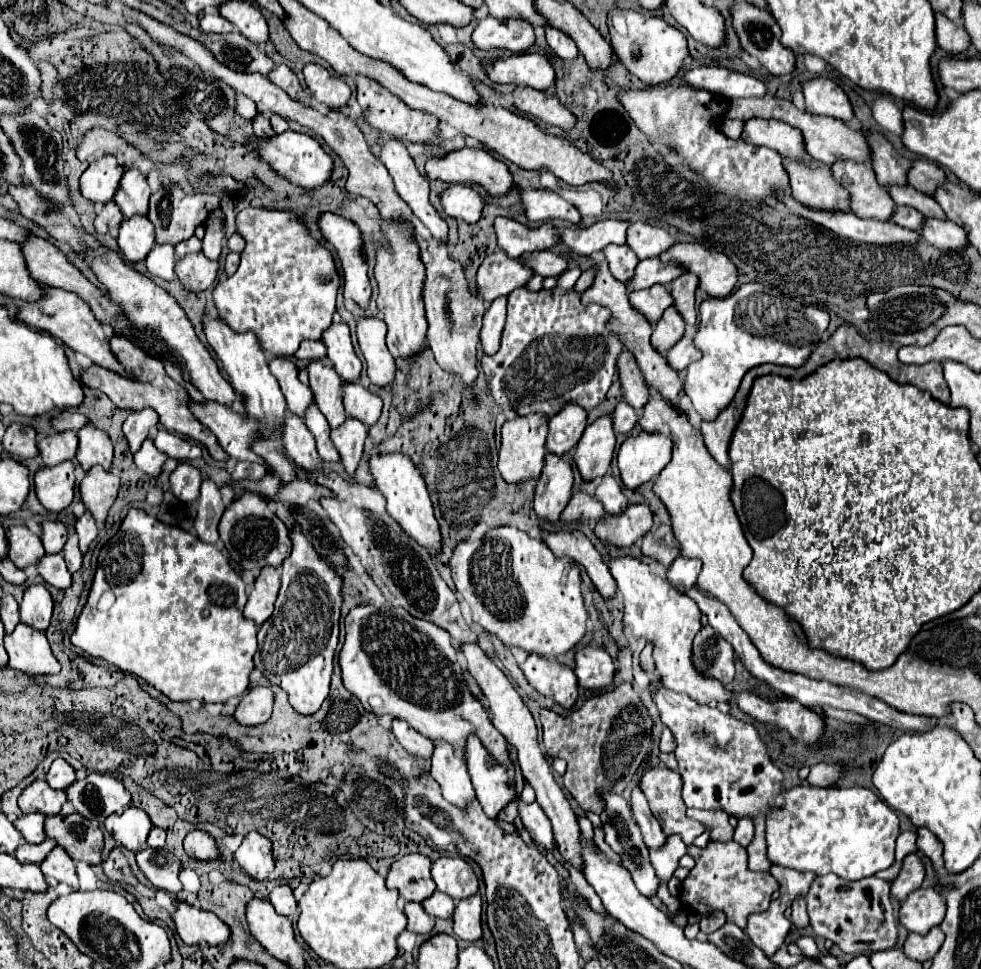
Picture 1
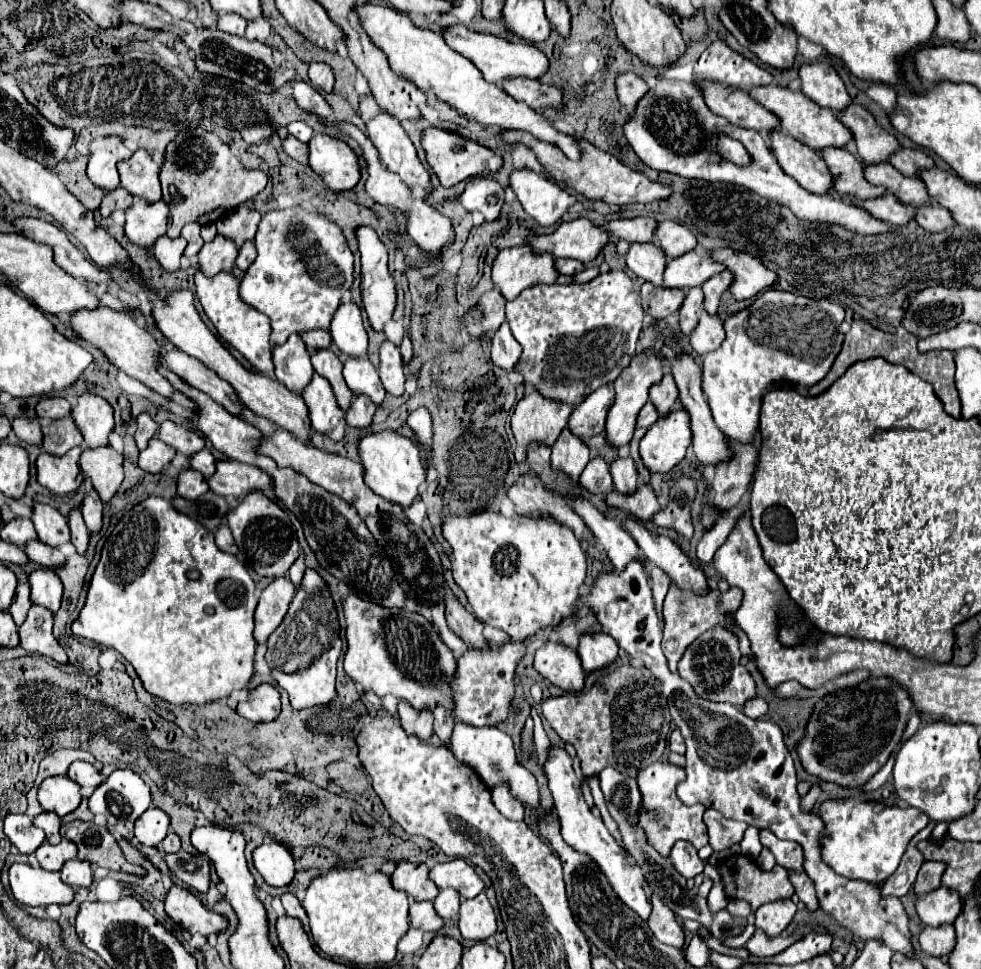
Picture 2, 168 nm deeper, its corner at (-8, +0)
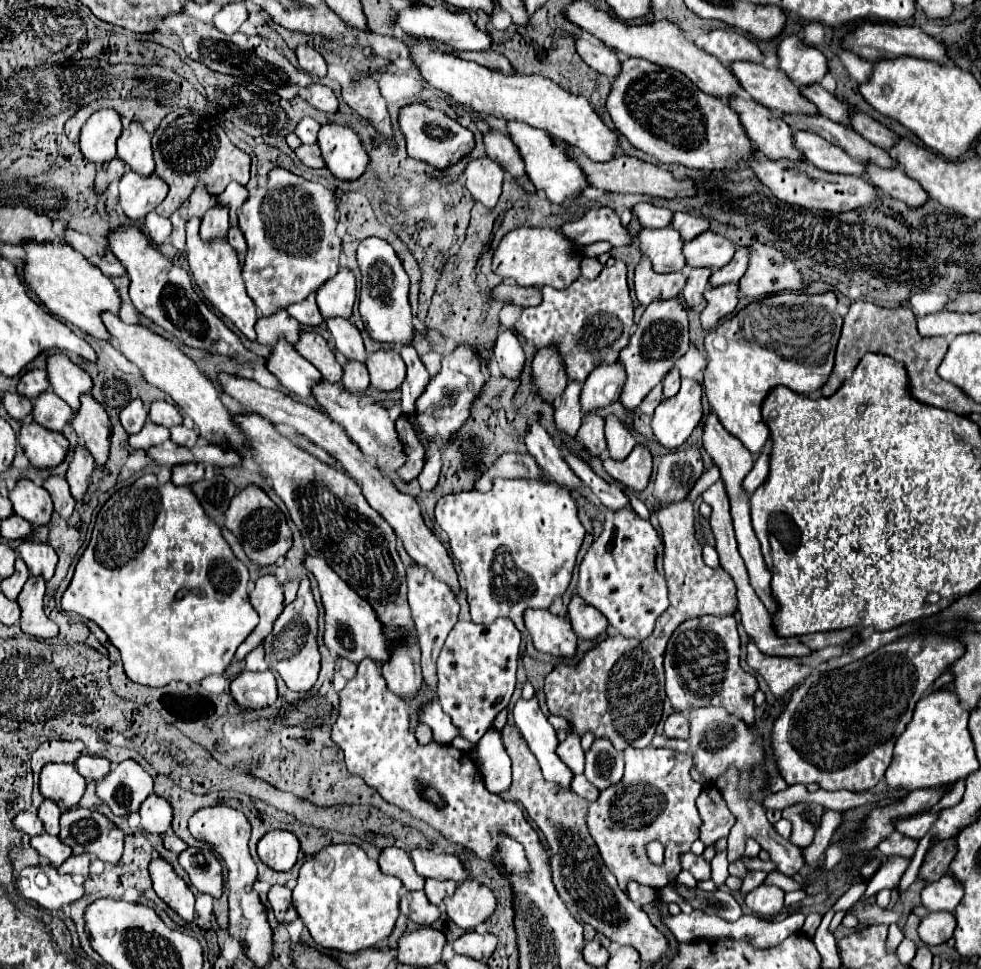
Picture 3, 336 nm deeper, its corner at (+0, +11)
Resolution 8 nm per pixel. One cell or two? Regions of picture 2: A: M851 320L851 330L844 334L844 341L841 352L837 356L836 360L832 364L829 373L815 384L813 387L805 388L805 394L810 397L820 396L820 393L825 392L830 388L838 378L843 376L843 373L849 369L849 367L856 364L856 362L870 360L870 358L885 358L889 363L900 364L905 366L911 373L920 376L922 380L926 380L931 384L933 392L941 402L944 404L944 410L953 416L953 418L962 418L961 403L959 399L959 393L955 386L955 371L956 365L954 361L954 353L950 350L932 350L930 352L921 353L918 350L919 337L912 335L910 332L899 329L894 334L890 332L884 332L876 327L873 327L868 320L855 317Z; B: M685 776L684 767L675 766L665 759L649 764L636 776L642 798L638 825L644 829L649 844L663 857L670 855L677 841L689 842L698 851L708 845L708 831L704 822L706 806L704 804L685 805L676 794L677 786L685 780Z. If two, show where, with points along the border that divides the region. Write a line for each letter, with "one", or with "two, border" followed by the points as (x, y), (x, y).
A: one
B: one

